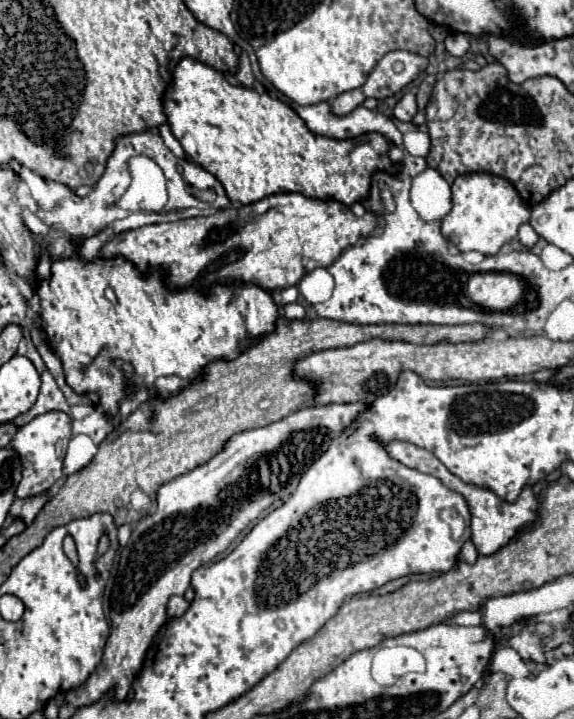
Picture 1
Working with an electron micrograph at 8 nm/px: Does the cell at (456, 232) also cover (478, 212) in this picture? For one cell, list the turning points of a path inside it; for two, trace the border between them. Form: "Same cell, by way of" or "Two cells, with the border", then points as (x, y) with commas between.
Same cell, by way of (470, 218)

